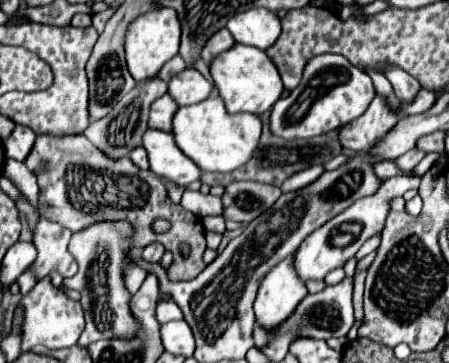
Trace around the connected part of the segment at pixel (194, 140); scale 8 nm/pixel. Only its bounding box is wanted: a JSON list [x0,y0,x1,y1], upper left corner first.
[173,96,261,172]

